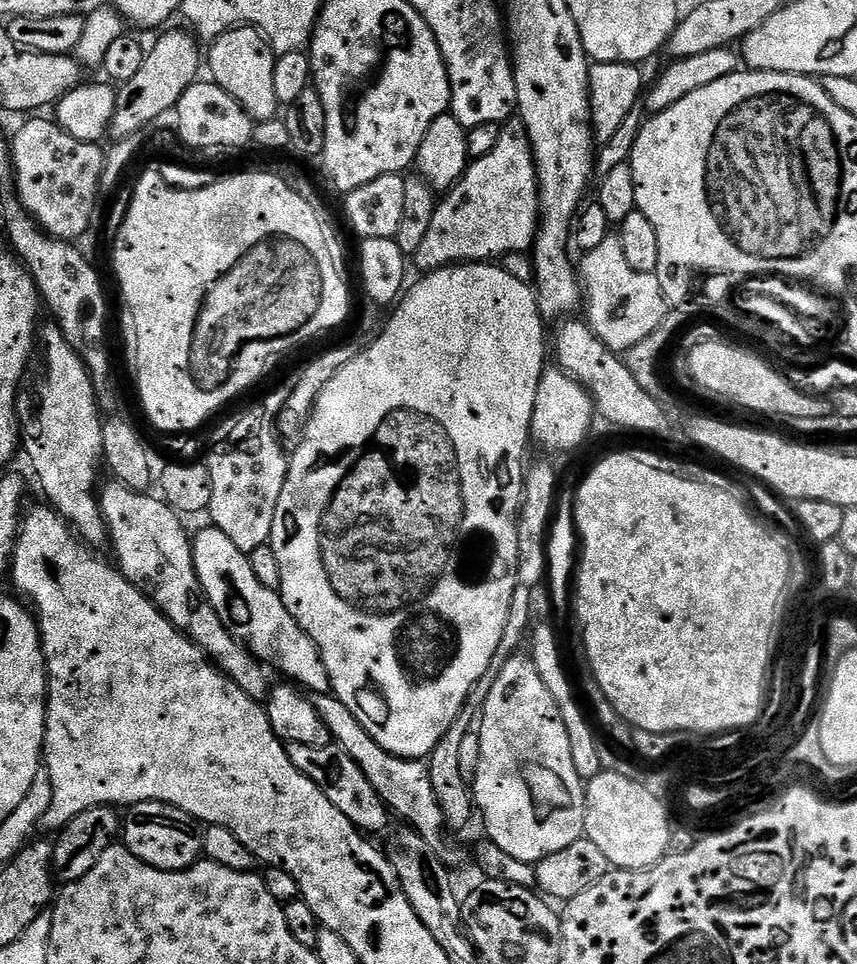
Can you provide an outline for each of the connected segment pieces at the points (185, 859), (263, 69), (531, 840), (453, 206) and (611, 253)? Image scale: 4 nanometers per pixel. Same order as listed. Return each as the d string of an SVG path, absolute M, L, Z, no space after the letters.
M157 800L133 804L127 812L122 820L122 844L134 858L167 872L181 872L201 859L204 851L202 828L190 814Z
M251 26L229 28L217 40L211 41L209 48L212 49L206 52L206 68L212 71L211 83L222 86L222 90L246 110L252 121L277 119L282 108L274 90L277 53L272 51L263 32Z
M517 654L502 666L502 674L498 674L498 682L494 682L494 687L490 690L490 698L486 698L482 709L482 715L478 720L478 731L482 742L482 758L478 762L478 774L472 781L470 787L474 797L474 808L484 819L484 828L487 839L506 850L506 854L518 858L527 864L539 864L542 858L550 854L558 854L558 850L566 850L574 842L578 842L584 836L584 806L586 803L586 784L581 780L578 770L574 770L574 754L570 754L570 734L566 730L566 722L562 722L562 714L554 694L546 690L546 682L542 682L542 674L538 674L538 666L533 662L531 655Z
M512 118L501 127L494 150L482 158L472 160L464 177L439 197L434 218L430 221L430 230L422 246L418 246L414 263L421 268L421 273L427 274L435 272L437 268L447 268L450 264L496 262L501 259L499 256L508 256L511 252L527 253L535 245L539 231L540 180L536 177L536 160L532 156L528 129L520 119Z
M609 234L606 242L583 253L582 259L584 261L578 264L578 275L586 308L588 304L586 323L609 350L625 354L658 329L670 309L669 301L665 300L656 275L633 270L630 262L626 262L619 235Z

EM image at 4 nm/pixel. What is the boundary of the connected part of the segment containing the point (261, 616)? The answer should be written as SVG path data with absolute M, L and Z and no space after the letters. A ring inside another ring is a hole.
M207 527L195 533L192 542L194 566L208 604L216 611L218 618L222 618L226 630L230 630L230 634L245 645L261 665L276 664L277 670L285 672L289 681L309 693L331 693L332 679L322 662L318 646L312 641L312 636L302 630L294 614L286 610L279 591L258 582L247 552L238 550L238 546L234 546L234 542L230 542L222 530Z

